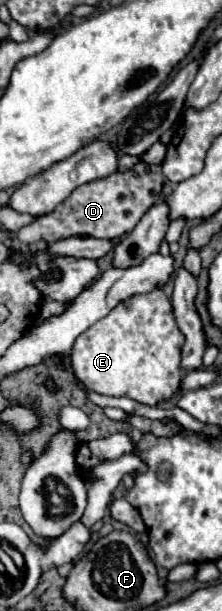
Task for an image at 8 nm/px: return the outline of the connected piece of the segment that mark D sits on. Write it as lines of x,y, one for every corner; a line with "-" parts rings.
137,162
133,168
125,172
113,172
105,178
97,178
87,182
71,192
67,200
63,200
53,212
33,218
31,224
23,226
17,232
17,238
23,244
37,244
41,240
55,242
69,236
95,236
95,238
121,238
131,232
141,216
161,200
161,192
165,186
165,176
161,166

